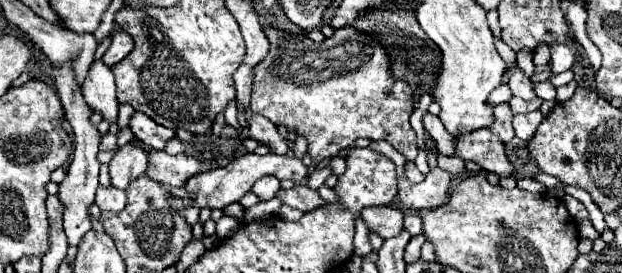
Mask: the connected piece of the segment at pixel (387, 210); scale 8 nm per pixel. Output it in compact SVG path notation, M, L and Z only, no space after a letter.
M368 207L362 209L362 219L372 233L388 239L390 235L398 235L398 231L402 229L404 213L394 207Z

